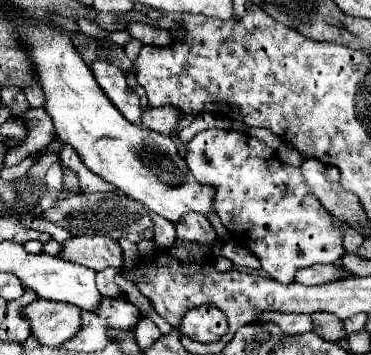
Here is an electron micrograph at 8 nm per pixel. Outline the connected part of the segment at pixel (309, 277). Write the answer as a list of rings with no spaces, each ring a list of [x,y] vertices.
[[[326,264],[326,266],[308,266],[296,272],[296,282],[300,284],[326,284],[340,278],[340,268]]]

